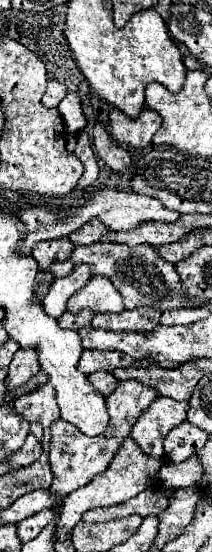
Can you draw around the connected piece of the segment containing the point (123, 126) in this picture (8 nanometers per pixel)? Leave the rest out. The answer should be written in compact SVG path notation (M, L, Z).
M113 108L109 112L109 124L111 124L111 134L117 142L143 148L161 128L161 116L155 110L143 108L141 114L133 120L127 114L121 114L117 108Z

